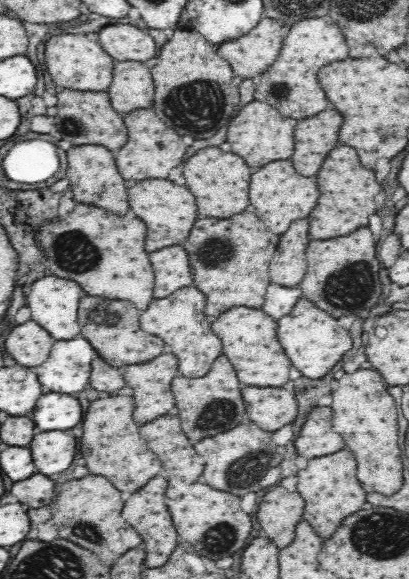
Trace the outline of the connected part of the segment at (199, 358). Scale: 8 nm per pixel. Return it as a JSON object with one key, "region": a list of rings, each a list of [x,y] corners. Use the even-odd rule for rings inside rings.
{"region":[[[186,286],[185,288],[177,289],[171,293],[169,298],[163,298],[163,300],[153,300],[149,304],[149,308],[145,312],[141,312],[141,328],[143,332],[147,334],[155,334],[159,338],[163,338],[169,346],[171,346],[171,352],[179,358],[179,372],[181,376],[187,376],[187,378],[199,378],[199,376],[205,376],[211,368],[211,364],[215,362],[217,356],[221,356],[221,340],[213,334],[209,322],[205,320],[205,296],[201,290],[197,288],[191,288]]]}

